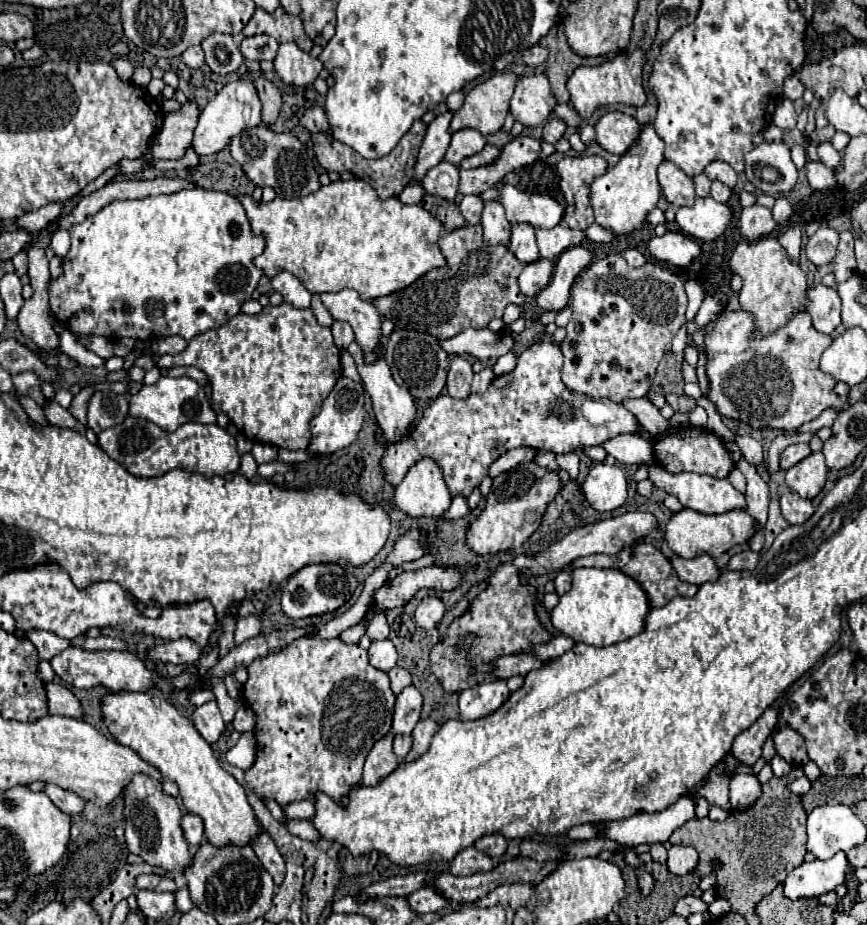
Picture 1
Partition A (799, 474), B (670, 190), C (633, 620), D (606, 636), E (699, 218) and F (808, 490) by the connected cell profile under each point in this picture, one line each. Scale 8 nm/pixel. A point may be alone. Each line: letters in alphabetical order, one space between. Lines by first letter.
A F
B
C D
E

